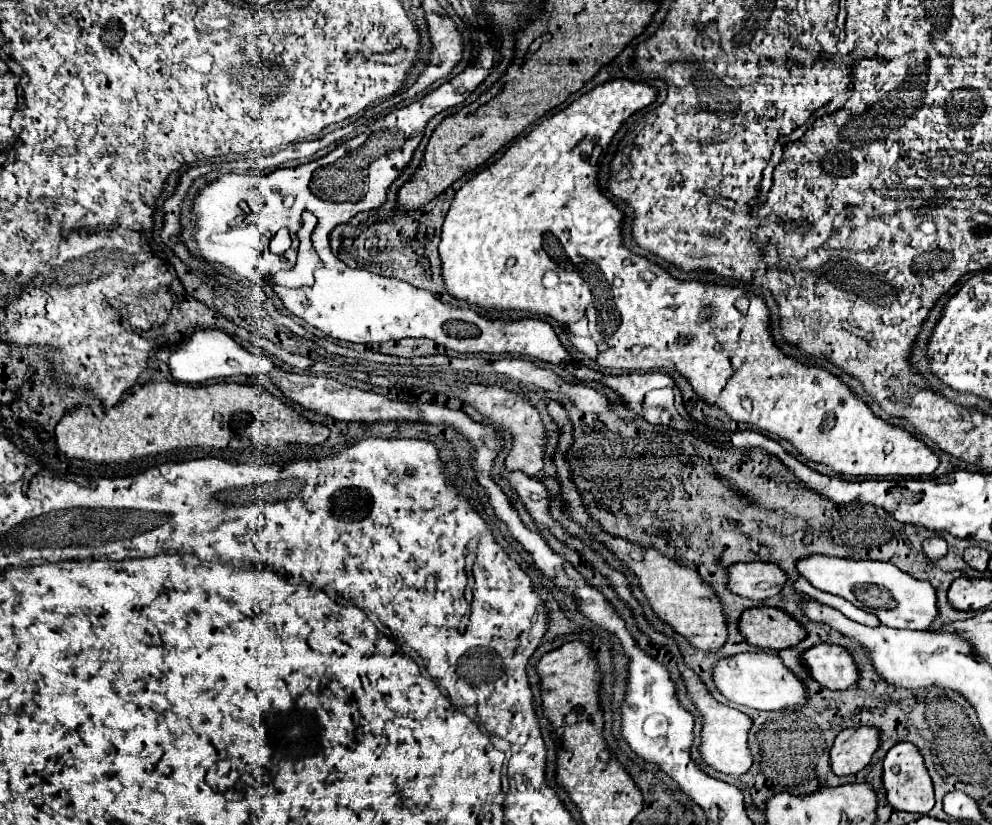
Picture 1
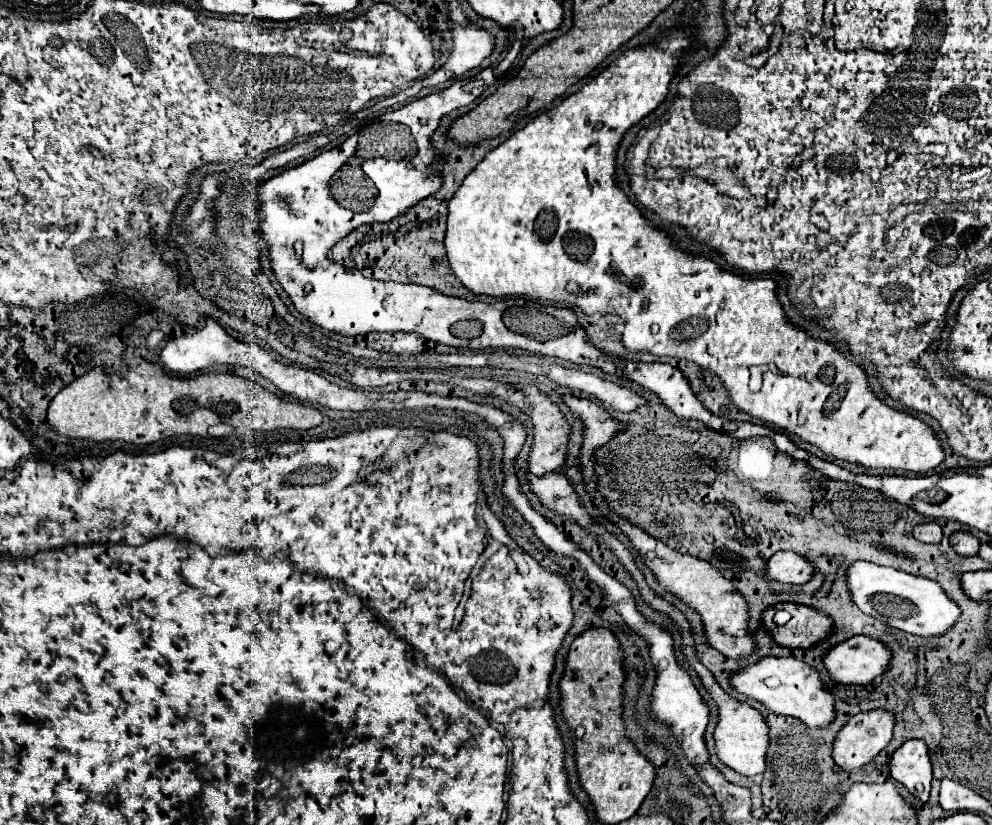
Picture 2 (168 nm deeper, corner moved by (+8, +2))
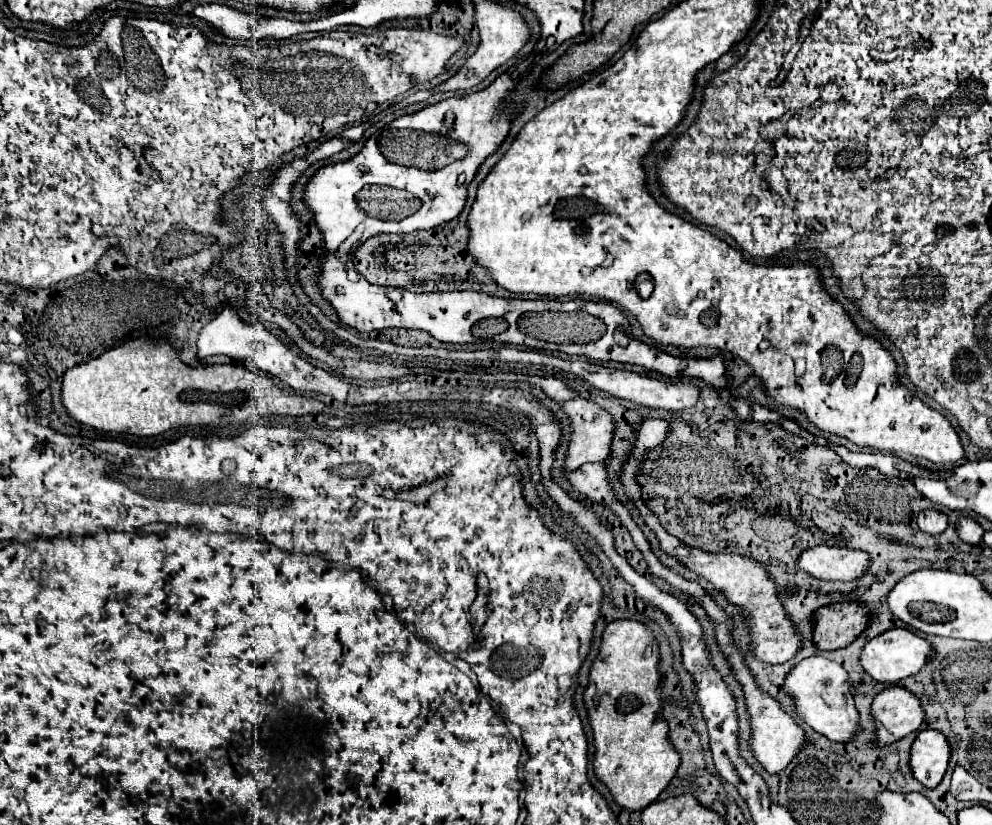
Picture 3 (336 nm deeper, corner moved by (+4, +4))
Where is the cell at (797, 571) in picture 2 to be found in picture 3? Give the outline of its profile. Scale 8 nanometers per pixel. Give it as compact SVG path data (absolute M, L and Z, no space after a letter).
M818 545L800 553L798 567L820 581L852 581L866 571L868 555L844 547Z

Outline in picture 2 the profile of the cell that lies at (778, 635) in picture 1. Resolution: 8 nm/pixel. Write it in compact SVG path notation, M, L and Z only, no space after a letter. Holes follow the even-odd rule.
M780 603L780 605L766 609L764 627L772 633L774 641L782 647L810 649L816 643L820 643L832 635L832 617L826 615L824 611L818 611L808 605ZM778 609L784 609L792 615L792 619L786 625L774 623L774 613Z

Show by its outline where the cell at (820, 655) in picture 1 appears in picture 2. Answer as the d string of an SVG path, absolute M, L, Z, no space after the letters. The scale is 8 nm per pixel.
M858 635L824 655L824 665L838 683L866 685L890 669L892 651L876 637Z

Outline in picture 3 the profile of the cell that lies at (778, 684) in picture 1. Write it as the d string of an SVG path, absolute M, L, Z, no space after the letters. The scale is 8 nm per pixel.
M820 655L806 657L794 669L786 673L782 691L792 699L794 709L804 719L804 723L808 723L816 733L832 741L852 739L856 725L858 725L858 711L854 707L854 699L852 699L850 685L848 685L848 675L842 665L828 661Z

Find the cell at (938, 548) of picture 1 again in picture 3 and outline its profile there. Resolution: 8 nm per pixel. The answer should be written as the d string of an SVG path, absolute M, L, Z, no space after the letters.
M924 509L918 513L918 527L928 535L940 535L948 527L948 517L936 509Z

